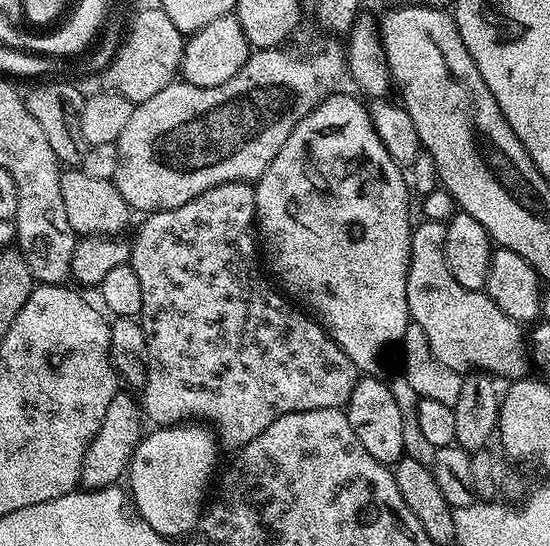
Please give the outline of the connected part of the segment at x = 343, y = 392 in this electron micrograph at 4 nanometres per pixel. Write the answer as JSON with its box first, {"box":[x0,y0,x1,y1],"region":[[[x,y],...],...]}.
{"box":[130,183,358,449],"region":[[[223,183],[206,189],[206,193],[194,197],[194,201],[186,201],[186,205],[178,205],[178,209],[153,211],[145,214],[143,219],[144,224],[137,229],[136,236],[131,236],[130,239],[130,266],[134,269],[134,273],[138,273],[138,281],[142,284],[142,309],[138,318],[142,333],[146,337],[148,350],[146,360],[148,376],[142,388],[142,394],[144,394],[142,411],[146,419],[148,414],[152,425],[170,427],[185,421],[203,421],[214,428],[214,434],[221,448],[239,449],[250,441],[254,441],[254,437],[258,437],[258,433],[262,433],[266,425],[274,425],[274,421],[278,421],[278,417],[286,413],[302,413],[310,409],[343,408],[347,404],[350,393],[354,393],[354,385],[358,378],[354,361],[350,361],[350,357],[342,353],[339,345],[324,332],[324,328],[316,322],[315,318],[309,317],[299,306],[289,302],[275,286],[272,288],[264,280],[265,272],[262,270],[261,260],[260,263],[256,260],[256,243],[258,247],[258,239],[254,234],[256,189],[252,183]]]}

